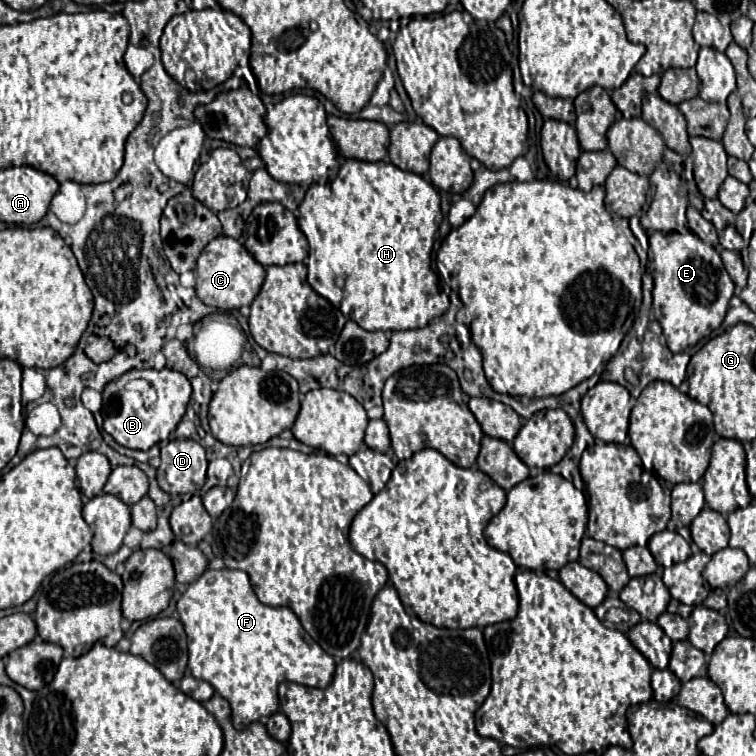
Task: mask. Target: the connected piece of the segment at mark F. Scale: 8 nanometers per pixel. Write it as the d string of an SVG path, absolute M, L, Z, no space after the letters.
M205 570L187 586L177 602L179 618L189 642L189 670L195 678L207 680L229 704L235 728L247 728L263 716L271 716L279 708L277 688L281 682L297 682L303 686L327 688L335 674L335 660L303 630L291 608L273 608L259 602L249 576L243 570Z

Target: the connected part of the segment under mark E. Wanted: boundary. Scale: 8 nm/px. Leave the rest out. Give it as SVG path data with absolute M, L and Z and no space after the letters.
M653 232L649 237L649 271L653 277L652 311L663 328L671 352L683 352L717 330L735 292L721 256L693 232Z

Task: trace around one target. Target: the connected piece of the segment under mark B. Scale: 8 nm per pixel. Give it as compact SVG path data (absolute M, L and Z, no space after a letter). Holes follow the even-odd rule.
M153 368L129 370L123 376L111 380L103 388L103 408L101 408L103 428L109 436L113 436L115 442L119 442L125 448L149 450L153 444L159 444L171 436L171 432L175 430L175 426L181 422L183 414L185 414L189 398L191 398L191 382L181 372L175 372L169 368L163 368L163 370L153 370ZM135 378L147 380L157 390L157 402L151 404L149 408L143 406L143 400L139 394L125 390L125 384L129 380L135 380Z

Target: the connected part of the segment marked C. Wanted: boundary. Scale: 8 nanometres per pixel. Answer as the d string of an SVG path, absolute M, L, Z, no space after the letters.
M217 236L207 244L203 254L199 256L195 266L195 278L197 278L195 290L203 304L221 310L235 310L245 304L249 306L255 300L265 280L265 268L235 238Z

